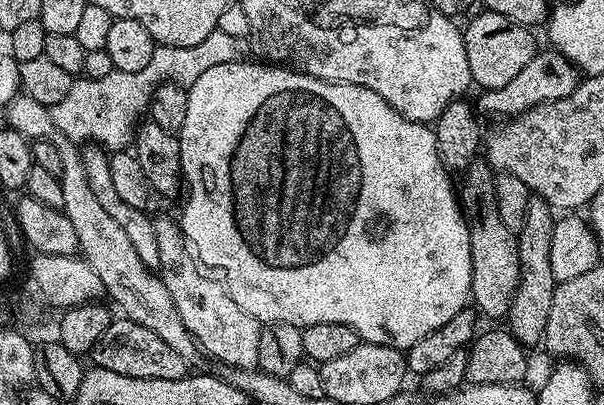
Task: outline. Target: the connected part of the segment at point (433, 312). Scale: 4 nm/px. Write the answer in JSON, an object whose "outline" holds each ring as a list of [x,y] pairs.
{"outline":[[[259,60],[251,61],[217,64],[217,68],[209,68],[209,72],[203,72],[201,76],[197,76],[195,83],[187,90],[189,109],[185,111],[185,124],[177,132],[181,144],[181,164],[185,167],[185,182],[186,185],[187,182],[191,185],[191,195],[183,206],[183,215],[178,215],[177,218],[179,227],[183,229],[184,238],[197,251],[198,261],[204,267],[212,266],[215,270],[223,270],[222,277],[225,279],[227,291],[231,293],[233,300],[237,300],[237,304],[245,308],[245,312],[249,312],[249,316],[256,318],[259,323],[284,322],[300,328],[309,324],[349,324],[349,328],[356,330],[362,341],[382,346],[396,346],[401,351],[407,351],[413,344],[417,344],[417,340],[421,340],[421,336],[429,336],[429,332],[439,330],[441,324],[449,324],[453,316],[457,316],[465,309],[471,297],[470,228],[467,226],[467,220],[461,209],[456,187],[451,187],[452,175],[443,167],[443,161],[439,158],[434,129],[422,122],[409,121],[405,116],[398,114],[384,98],[377,96],[377,92],[364,86],[350,86],[344,82],[323,82],[320,78],[310,78],[307,74],[299,73],[298,70],[264,64]]]}

